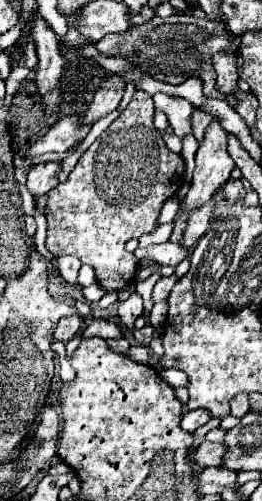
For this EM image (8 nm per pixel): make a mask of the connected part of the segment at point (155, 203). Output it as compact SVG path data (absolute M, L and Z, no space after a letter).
M135 90L123 114L83 152L67 180L49 192L47 250L53 256L73 254L81 264L89 264L107 292L135 284L139 260L125 250L125 242L153 232L163 202L183 186L185 162L167 150L153 126L153 110L153 98L145 90Z

